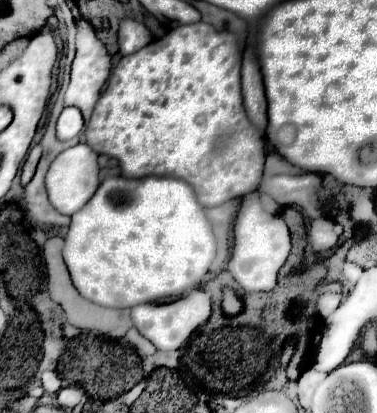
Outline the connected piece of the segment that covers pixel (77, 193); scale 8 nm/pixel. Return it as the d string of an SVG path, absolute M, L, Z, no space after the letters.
M77 144L77 146L71 146L71 148L63 150L51 162L51 166L49 166L47 174L45 174L45 188L47 188L49 202L61 214L67 214L67 216L75 214L95 194L95 190L99 186L99 178L97 176L99 176L97 154L87 144Z

